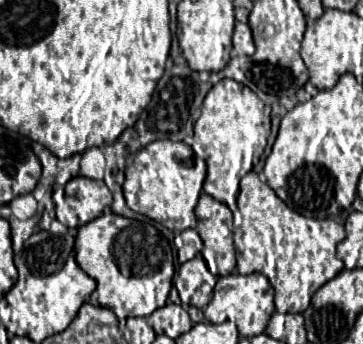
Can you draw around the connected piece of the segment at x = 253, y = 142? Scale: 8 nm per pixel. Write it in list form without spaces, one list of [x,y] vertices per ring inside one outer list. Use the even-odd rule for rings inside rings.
[[[220,80],[204,98],[202,114],[194,124],[194,154],[205,159],[208,176],[204,180],[204,192],[236,212],[238,182],[259,161],[267,146],[271,132],[271,118],[264,112],[264,102],[236,80]]]

